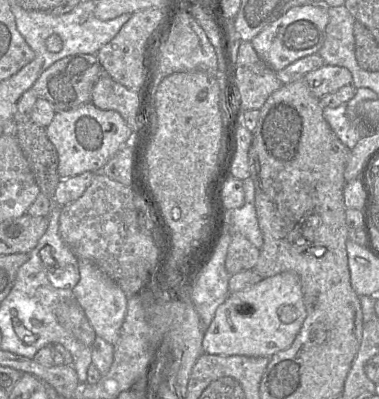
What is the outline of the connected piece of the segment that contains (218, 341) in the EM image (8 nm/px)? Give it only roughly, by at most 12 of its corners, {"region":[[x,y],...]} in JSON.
{"region":[[297,274],[230,293],[204,332],[212,355],[271,357],[305,318]]}

